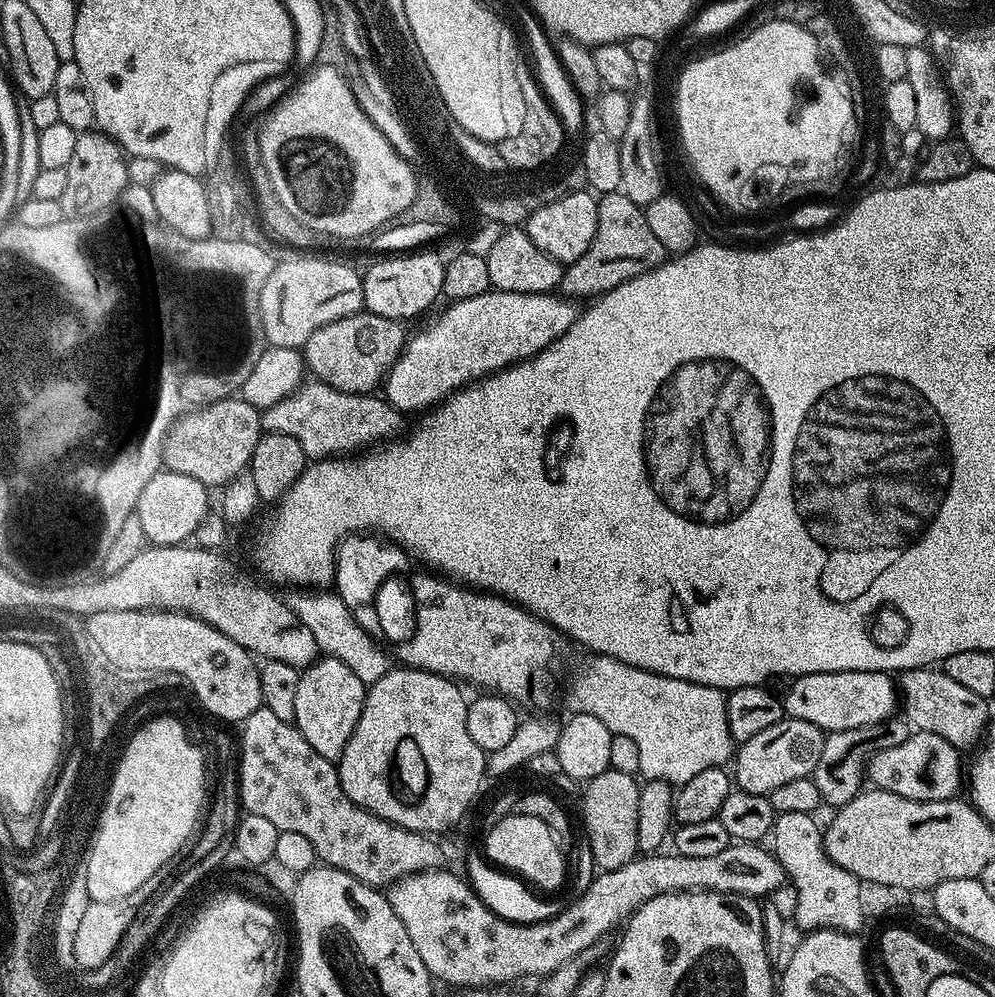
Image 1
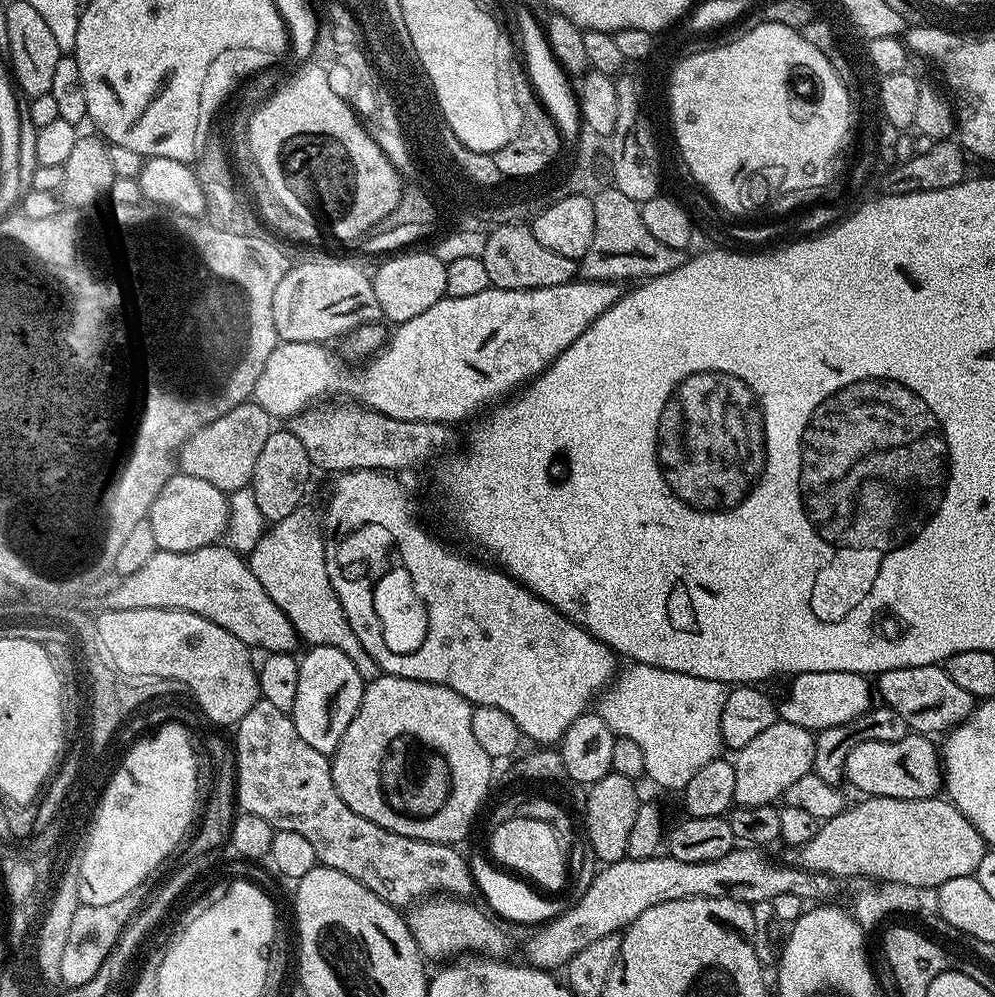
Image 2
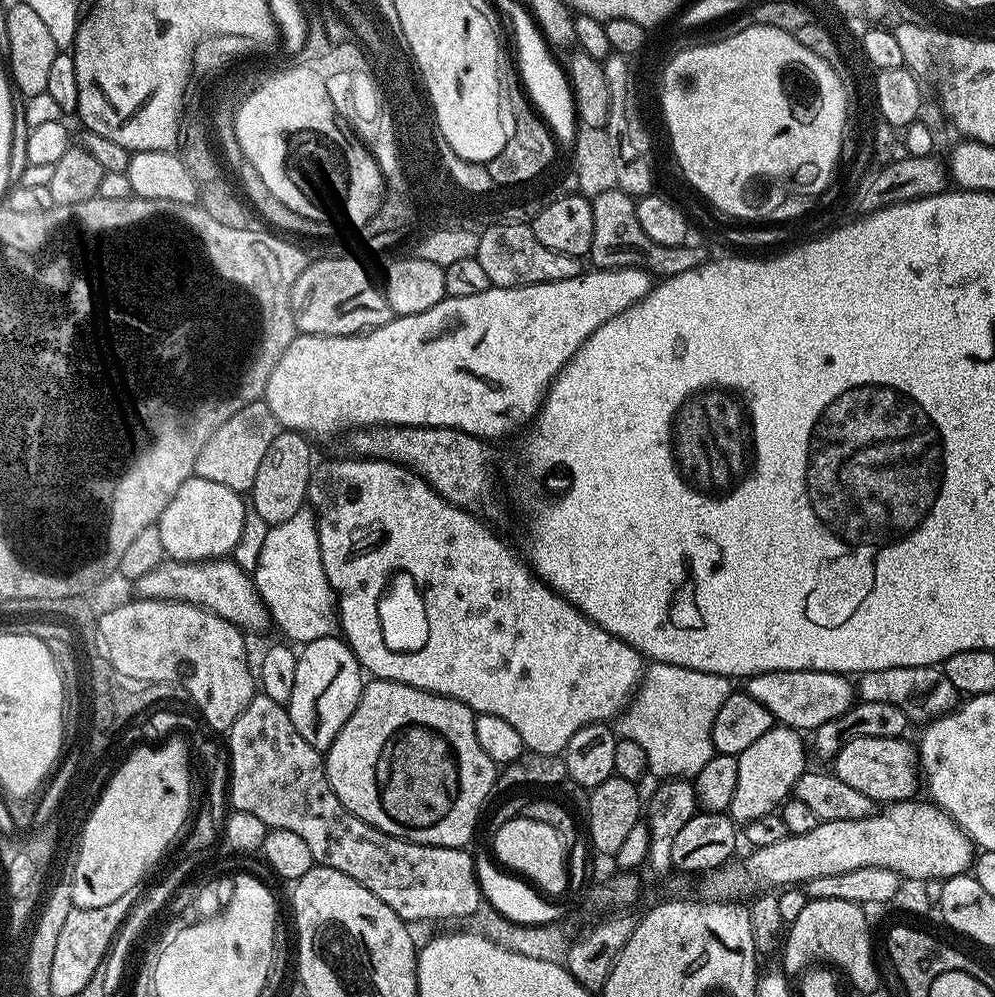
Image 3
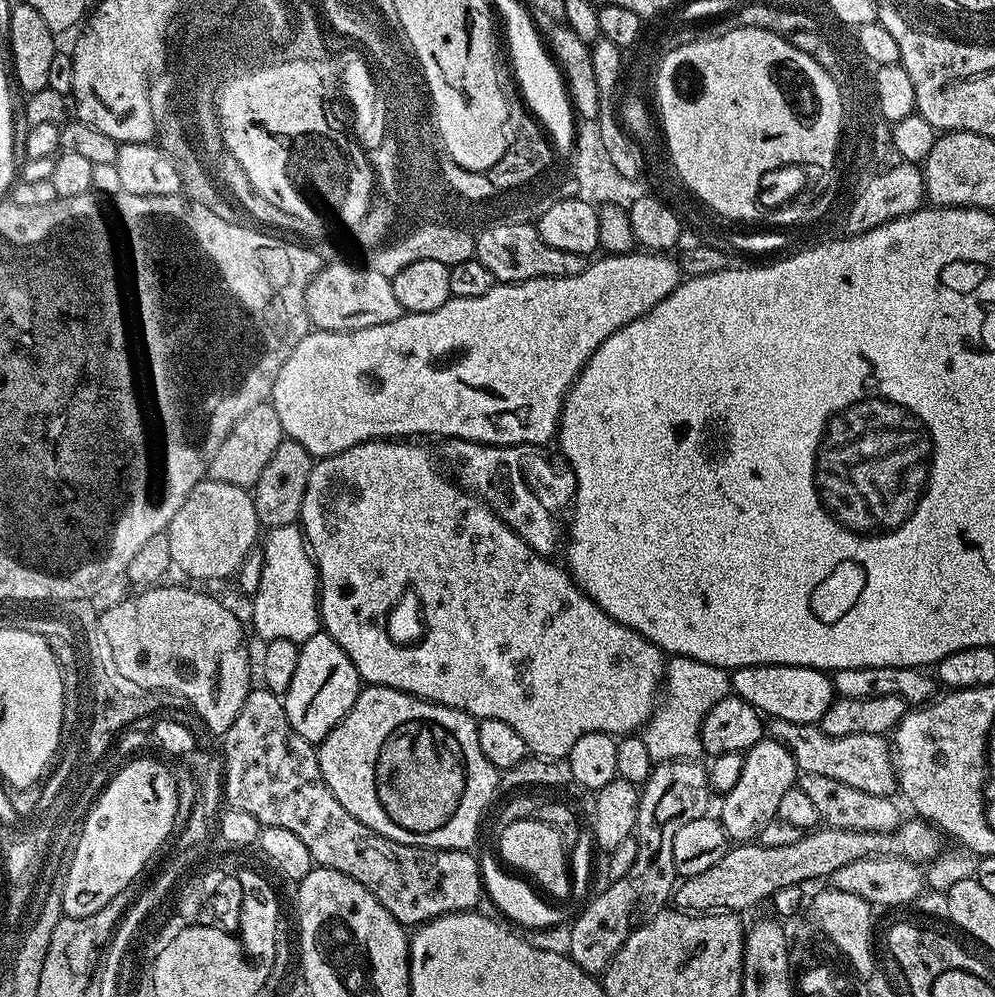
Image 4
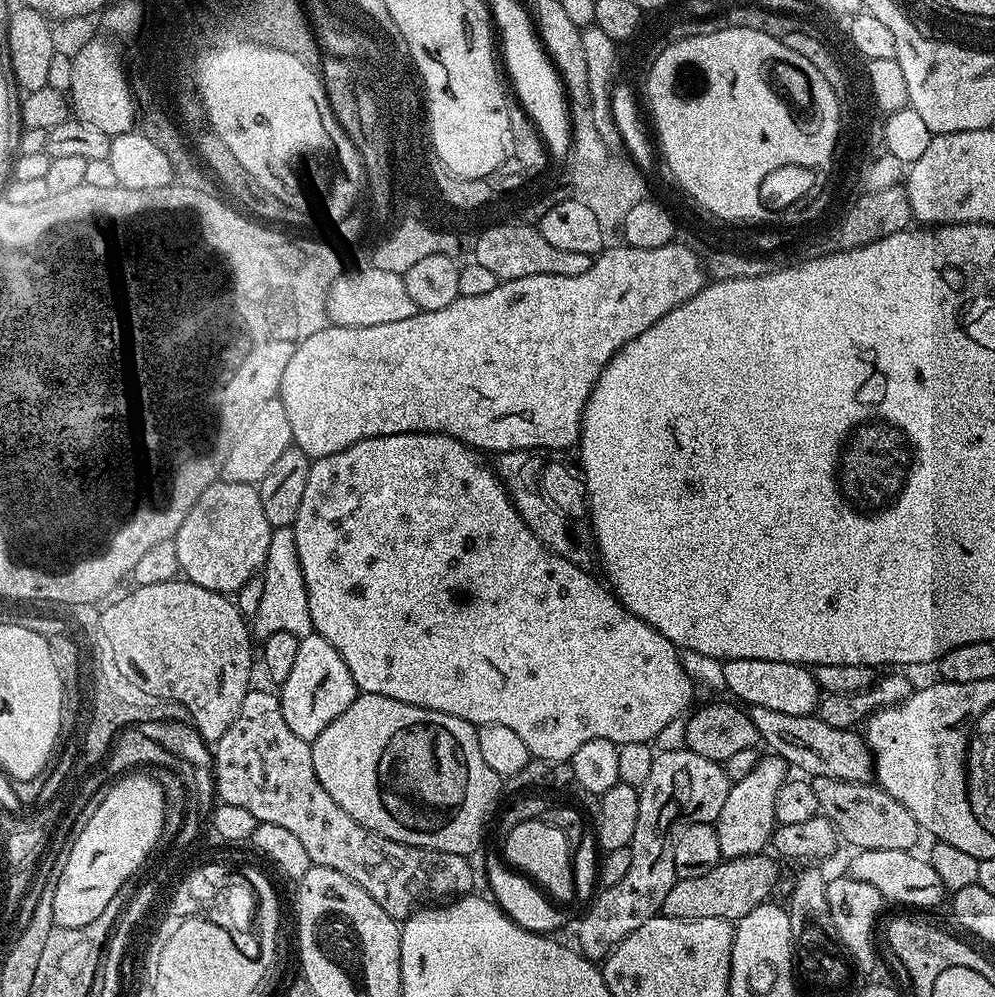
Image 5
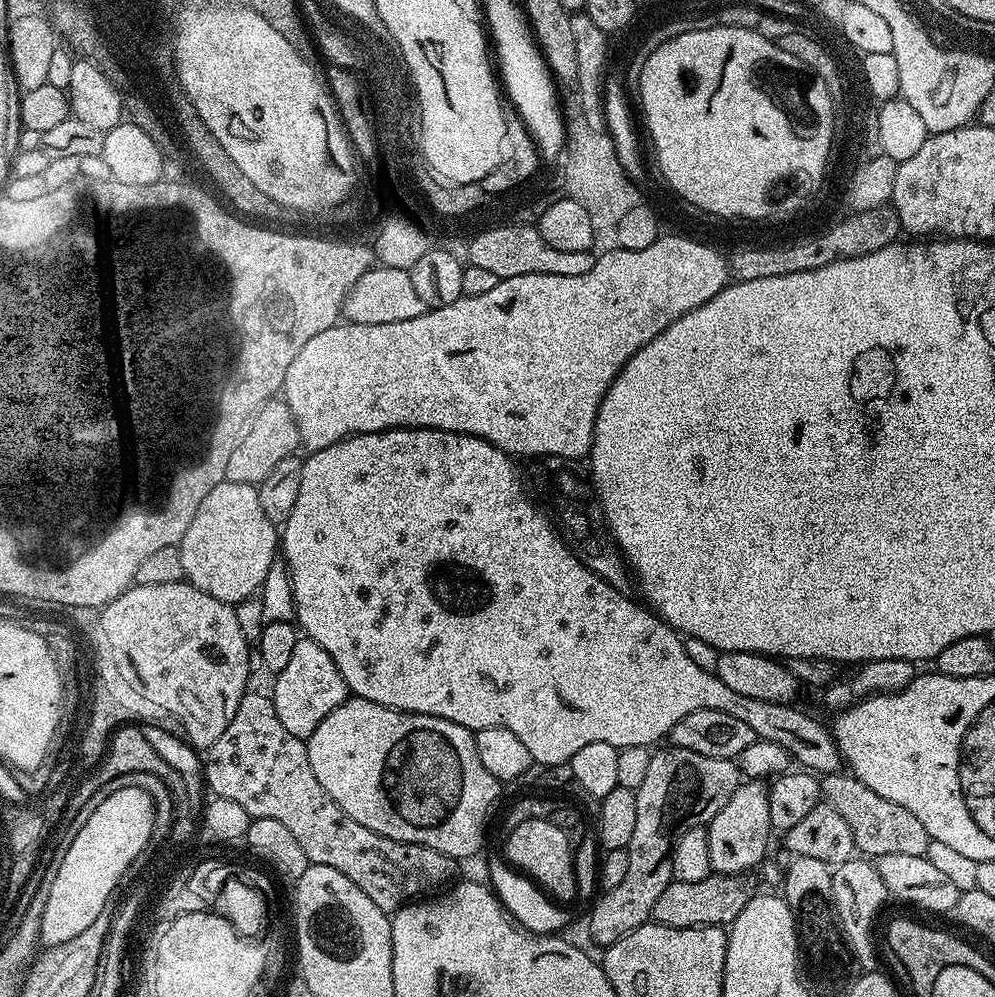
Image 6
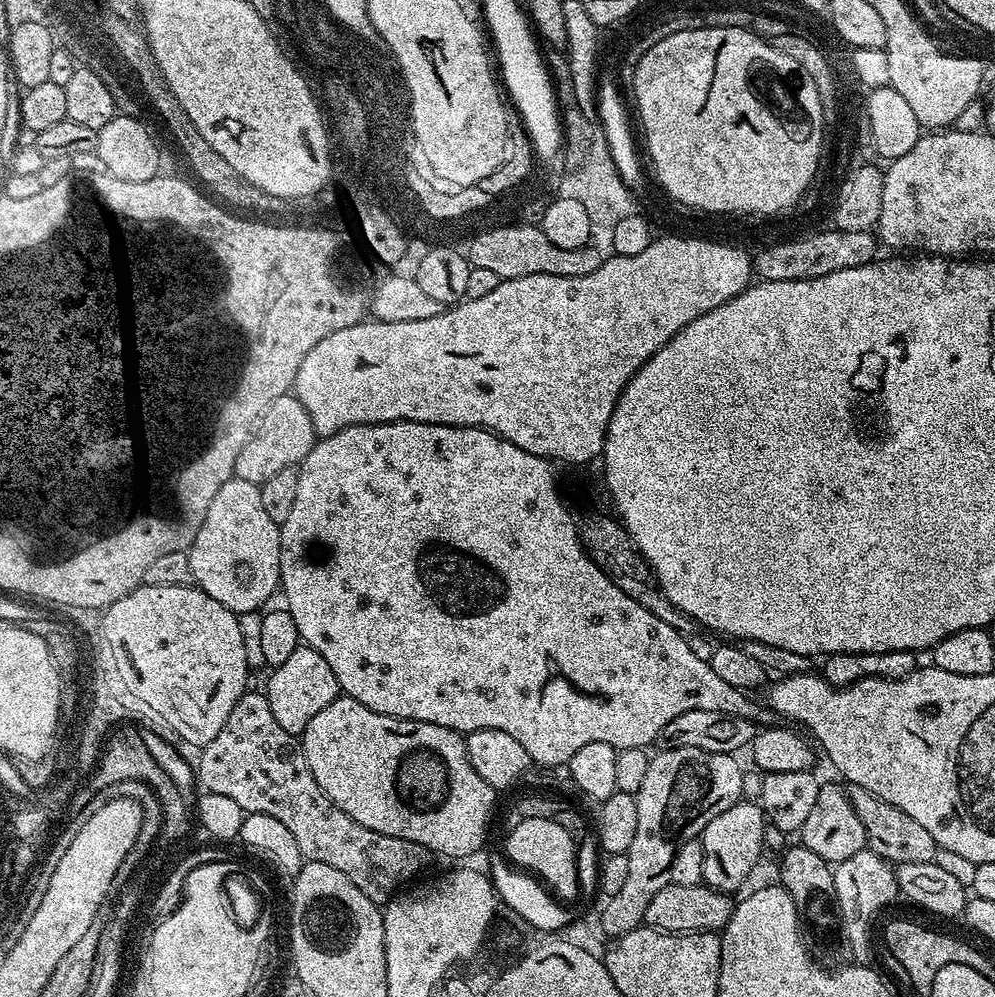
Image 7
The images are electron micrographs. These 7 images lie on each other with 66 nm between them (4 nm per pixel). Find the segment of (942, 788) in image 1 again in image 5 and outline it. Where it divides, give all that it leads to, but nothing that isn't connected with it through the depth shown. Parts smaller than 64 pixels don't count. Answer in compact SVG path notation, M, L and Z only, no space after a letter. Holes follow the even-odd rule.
M751 706L747 709L749 718L758 730L760 744L782 757L797 773L811 778L838 778L842 782L869 783L874 776L872 752L864 743L863 735L846 728L826 726L819 715L795 716L782 714L778 710L766 710L766 706Z

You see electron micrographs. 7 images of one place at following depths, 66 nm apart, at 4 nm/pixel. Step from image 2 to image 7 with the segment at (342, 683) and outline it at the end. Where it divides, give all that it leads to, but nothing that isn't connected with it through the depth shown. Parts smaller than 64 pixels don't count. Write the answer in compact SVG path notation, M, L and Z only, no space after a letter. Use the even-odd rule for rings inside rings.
M301 646L286 658L286 662L275 665L271 669L272 677L268 680L266 695L270 702L270 710L274 710L274 719L294 737L299 737L306 730L310 718L318 714L325 706L330 706L337 696L341 695L338 678L334 678L334 670L318 654L318 650Z

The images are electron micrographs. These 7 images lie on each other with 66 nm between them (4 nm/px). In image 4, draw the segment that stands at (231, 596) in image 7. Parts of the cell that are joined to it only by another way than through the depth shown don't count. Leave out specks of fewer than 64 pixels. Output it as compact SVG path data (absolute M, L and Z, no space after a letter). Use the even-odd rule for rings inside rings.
M205 478L168 523L166 533L172 564L196 580L231 579L255 549L261 530L255 499L247 489Z

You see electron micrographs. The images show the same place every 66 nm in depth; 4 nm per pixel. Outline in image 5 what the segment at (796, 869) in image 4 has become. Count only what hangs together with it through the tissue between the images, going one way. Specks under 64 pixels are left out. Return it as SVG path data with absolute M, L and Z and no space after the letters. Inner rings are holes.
M768 854L743 856L733 860L721 859L720 863L714 866L714 870L706 870L706 874L698 874L698 878L677 880L674 886L670 886L670 894L666 894L666 902L662 902L660 907L661 913L687 920L722 918L738 921L771 897L768 895L780 876L780 868L775 862L777 863Z

